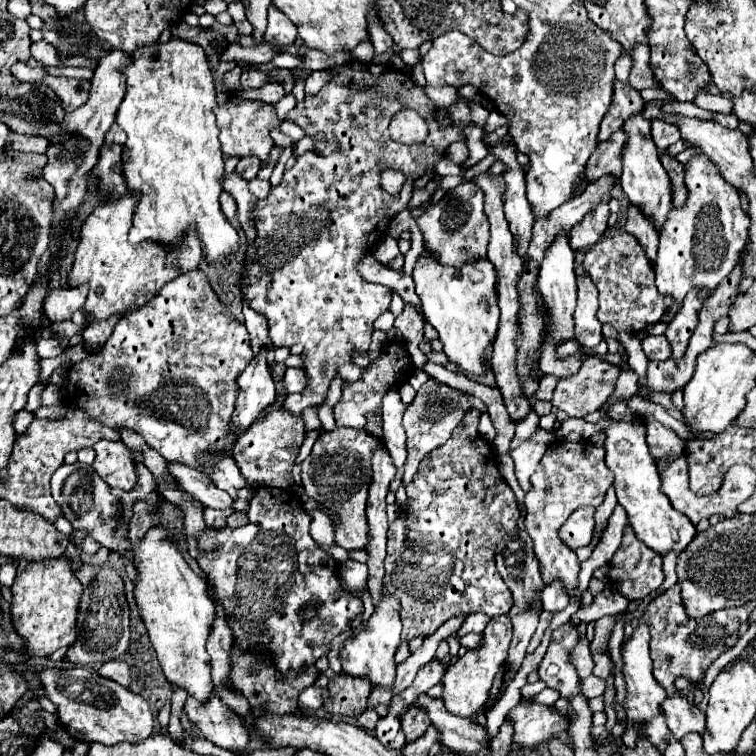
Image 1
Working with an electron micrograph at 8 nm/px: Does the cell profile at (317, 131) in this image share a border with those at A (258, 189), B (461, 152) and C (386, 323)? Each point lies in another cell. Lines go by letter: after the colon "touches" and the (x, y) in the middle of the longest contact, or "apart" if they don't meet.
A: touches (267, 196)
B: touches (450, 144)
C: touches (376, 319)

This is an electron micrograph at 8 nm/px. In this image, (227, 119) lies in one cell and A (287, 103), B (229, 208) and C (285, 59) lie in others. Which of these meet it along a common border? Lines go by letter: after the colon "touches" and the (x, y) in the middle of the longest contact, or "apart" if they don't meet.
A: touches (275, 114)
B: apart
C: apart

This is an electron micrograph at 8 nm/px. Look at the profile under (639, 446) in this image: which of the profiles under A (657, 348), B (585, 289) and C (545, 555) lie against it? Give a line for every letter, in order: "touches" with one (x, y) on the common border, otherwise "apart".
A: apart
B: apart
C: touches (607, 466)

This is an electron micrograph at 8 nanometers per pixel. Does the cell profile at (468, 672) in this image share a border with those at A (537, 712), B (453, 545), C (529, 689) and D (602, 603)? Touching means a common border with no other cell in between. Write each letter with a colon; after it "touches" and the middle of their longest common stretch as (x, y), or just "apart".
A: apart
B: touches (500, 615)
C: apart
D: apart

